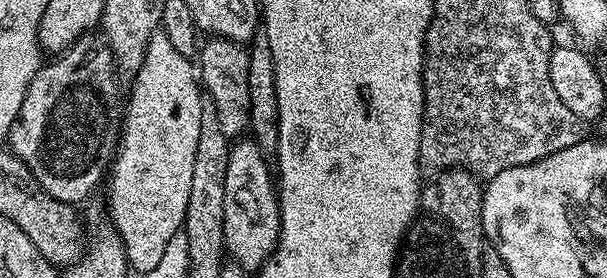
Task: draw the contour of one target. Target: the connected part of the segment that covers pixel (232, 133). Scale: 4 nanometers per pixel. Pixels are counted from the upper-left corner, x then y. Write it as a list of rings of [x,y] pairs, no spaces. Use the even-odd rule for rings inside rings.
[[[211,37],[202,42],[197,54],[197,76],[206,100],[213,103],[217,123],[229,139],[239,139],[248,132],[249,119],[249,52],[240,42]]]

